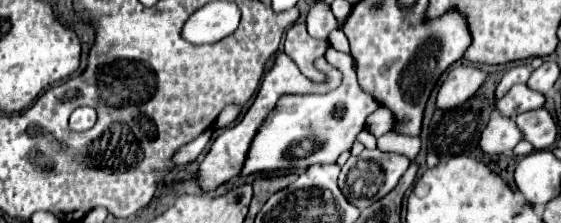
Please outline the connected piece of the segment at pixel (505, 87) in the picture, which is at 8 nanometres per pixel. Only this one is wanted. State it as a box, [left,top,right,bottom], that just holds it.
[496,65,532,99]

